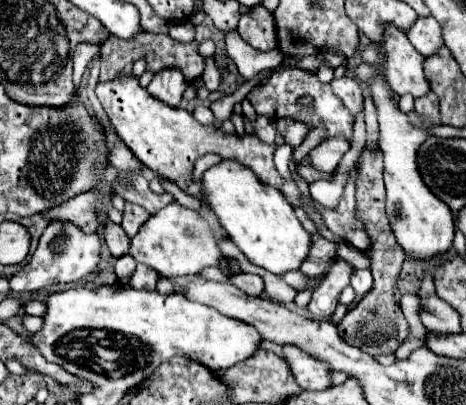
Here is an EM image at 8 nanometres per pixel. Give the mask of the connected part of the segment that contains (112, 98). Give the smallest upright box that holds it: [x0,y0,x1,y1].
[95,72,301,206]

